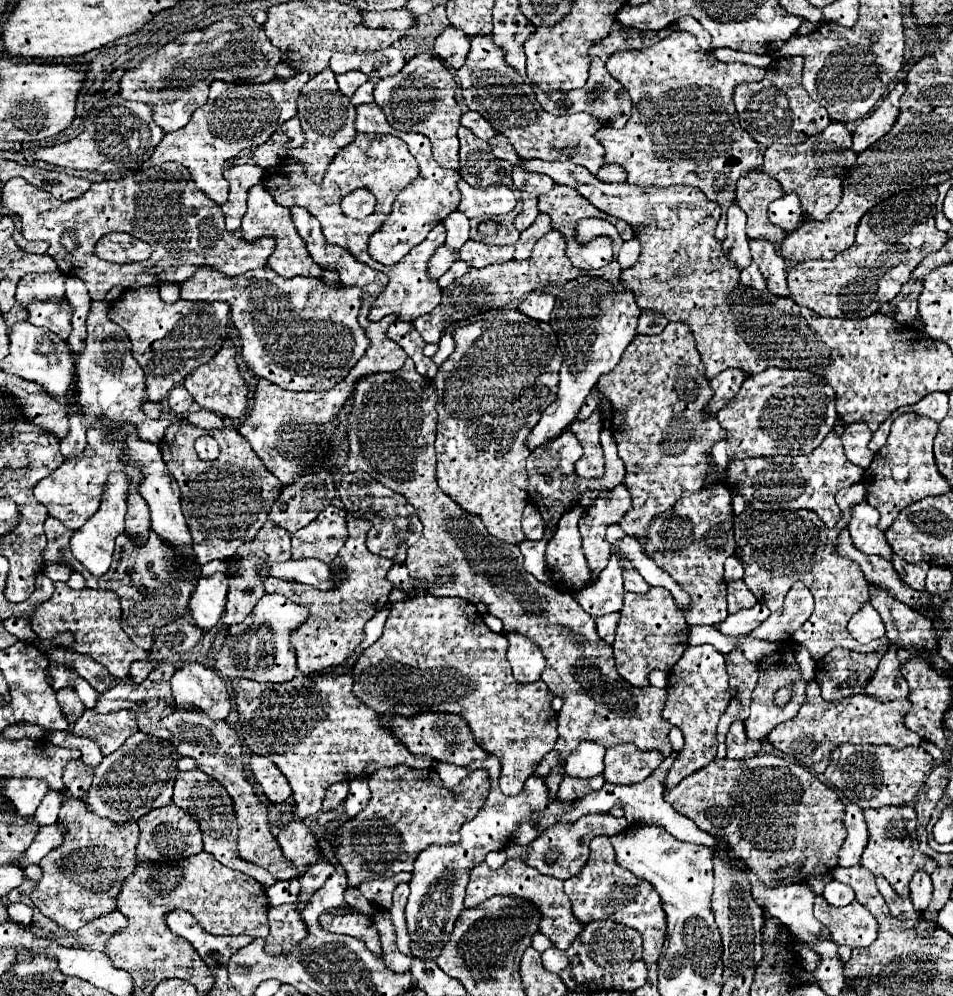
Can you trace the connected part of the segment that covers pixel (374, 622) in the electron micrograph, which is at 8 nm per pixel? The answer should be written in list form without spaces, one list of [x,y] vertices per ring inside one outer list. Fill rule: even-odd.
[[[387,604],[383,610],[379,610],[379,612],[377,612],[377,614],[375,614],[367,624],[365,624],[365,640],[363,640],[363,642],[359,644],[359,648],[351,654],[351,658],[353,658],[353,660],[357,660],[357,658],[359,658],[359,654],[361,654],[365,648],[369,648],[369,646],[371,646],[371,644],[381,636],[389,610],[391,610],[391,604]]]

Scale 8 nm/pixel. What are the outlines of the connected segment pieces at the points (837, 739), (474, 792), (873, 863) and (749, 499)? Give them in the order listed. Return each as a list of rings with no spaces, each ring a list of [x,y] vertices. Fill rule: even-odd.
[[[815,680],[807,684],[807,702],[799,708],[797,716],[789,722],[777,726],[769,734],[769,742],[797,760],[799,766],[809,768],[811,772],[823,774],[831,760],[831,750],[843,742],[849,744],[887,744],[893,748],[919,746],[921,736],[913,734],[905,726],[905,714],[909,712],[909,698],[893,700],[893,702],[875,702],[869,694],[855,694],[845,698],[843,702],[825,702],[821,698],[821,690]]]
[[[393,766],[393,770],[373,772],[369,776],[369,780],[371,780],[373,796],[371,796],[369,804],[365,806],[365,810],[361,810],[361,814],[357,814],[357,818],[349,818],[341,826],[337,826],[333,832],[325,830],[325,836],[321,836],[331,844],[337,862],[345,868],[349,886],[359,886],[365,880],[391,878],[397,872],[411,872],[415,858],[419,856],[419,852],[427,844],[459,842],[461,824],[471,820],[477,814],[477,810],[481,808],[481,804],[485,802],[485,798],[489,794],[489,780],[487,780],[487,774],[483,770],[475,770],[469,778],[465,778],[457,786],[459,796],[453,796],[445,788],[445,784],[441,782],[435,768],[413,770],[409,766]]]
[[[913,806],[865,808],[863,816],[869,830],[869,844],[861,856],[861,866],[869,868],[875,876],[883,876],[899,896],[909,896],[911,876],[917,870],[925,870],[927,874],[935,870],[935,862],[917,850],[917,816]]]
[[[829,432],[825,440],[805,456],[789,458],[743,458],[743,460],[729,460],[727,472],[725,472],[725,484],[731,488],[731,492],[741,494],[745,498],[747,506],[753,506],[755,510],[777,510],[777,508],[805,508],[813,510],[829,528],[835,526],[835,522],[841,518],[841,510],[835,504],[835,492],[839,488],[849,488],[855,482],[863,480],[863,472],[859,466],[851,464],[845,458],[843,442],[837,436],[837,432]]]

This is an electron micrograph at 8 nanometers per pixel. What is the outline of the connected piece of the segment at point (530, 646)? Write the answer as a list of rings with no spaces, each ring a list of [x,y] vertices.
[[[509,634],[507,660],[513,668],[517,682],[537,682],[545,670],[545,658],[535,642],[523,638],[521,634]]]

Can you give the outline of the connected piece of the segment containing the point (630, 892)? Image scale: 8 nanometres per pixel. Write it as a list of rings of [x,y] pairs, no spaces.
[[[609,836],[593,838],[591,856],[587,864],[581,868],[581,874],[577,874],[577,878],[565,880],[565,894],[569,896],[573,904],[573,914],[579,918],[579,922],[587,924],[593,920],[609,918],[613,922],[637,930],[643,938],[643,962],[647,966],[657,962],[661,946],[667,936],[667,920],[665,920],[665,910],[661,906],[661,898],[649,882],[617,866],[615,850],[609,842]]]

